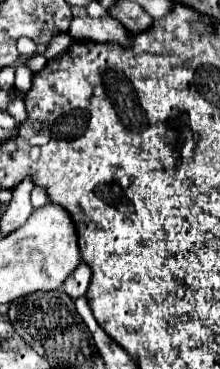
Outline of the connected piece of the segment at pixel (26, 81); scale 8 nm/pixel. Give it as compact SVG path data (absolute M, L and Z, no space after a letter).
M22 65L22 67L18 67L16 69L16 89L20 89L20 91L28 91L30 87L32 87L32 71L26 67L26 65Z

